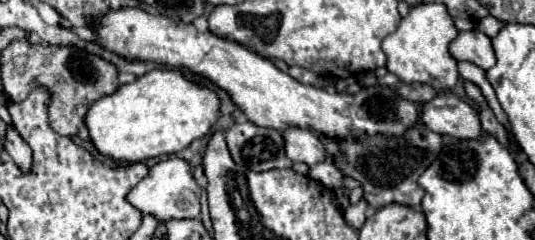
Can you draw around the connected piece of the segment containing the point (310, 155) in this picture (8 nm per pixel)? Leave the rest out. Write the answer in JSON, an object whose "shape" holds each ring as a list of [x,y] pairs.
{"shape":[[[291,126],[291,128],[283,130],[281,134],[285,140],[287,158],[291,158],[291,162],[305,162],[307,166],[313,166],[327,158],[327,152],[323,150],[319,136],[313,134],[311,130]]]}

